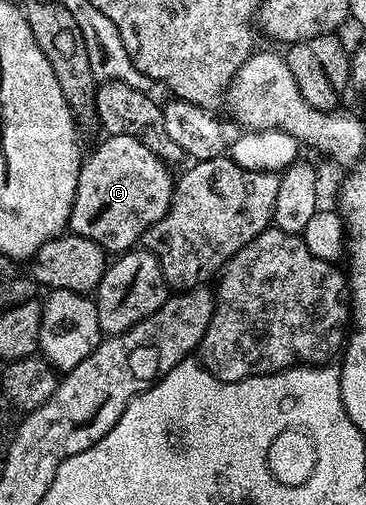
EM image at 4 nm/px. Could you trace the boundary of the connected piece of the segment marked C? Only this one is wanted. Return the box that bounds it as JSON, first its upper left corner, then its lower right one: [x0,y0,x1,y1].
[68,135,174,255]

